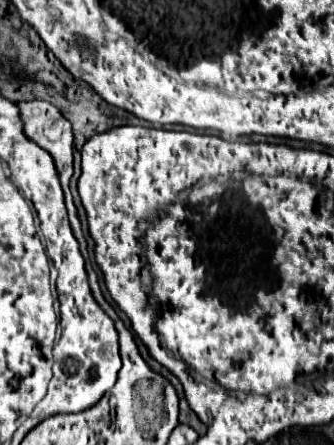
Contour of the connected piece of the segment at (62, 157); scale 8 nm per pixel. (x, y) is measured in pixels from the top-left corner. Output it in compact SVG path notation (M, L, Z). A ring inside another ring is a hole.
M35 99L35 101L25 101L25 103L21 101L21 103L17 103L17 107L19 107L19 113L21 113L21 121L23 121L23 131L25 131L25 135L27 135L33 143L37 143L39 147L47 149L47 153L53 157L55 167L57 167L57 173L59 173L59 179L61 179L61 187L63 187L64 201L70 226L73 227L73 235L77 237L77 241L81 243L81 247L87 247L87 241L85 241L85 237L83 237L81 223L69 187L71 175L73 175L73 133L71 133L71 123L57 111L57 107L53 107L49 101L37 101L37 99Z

